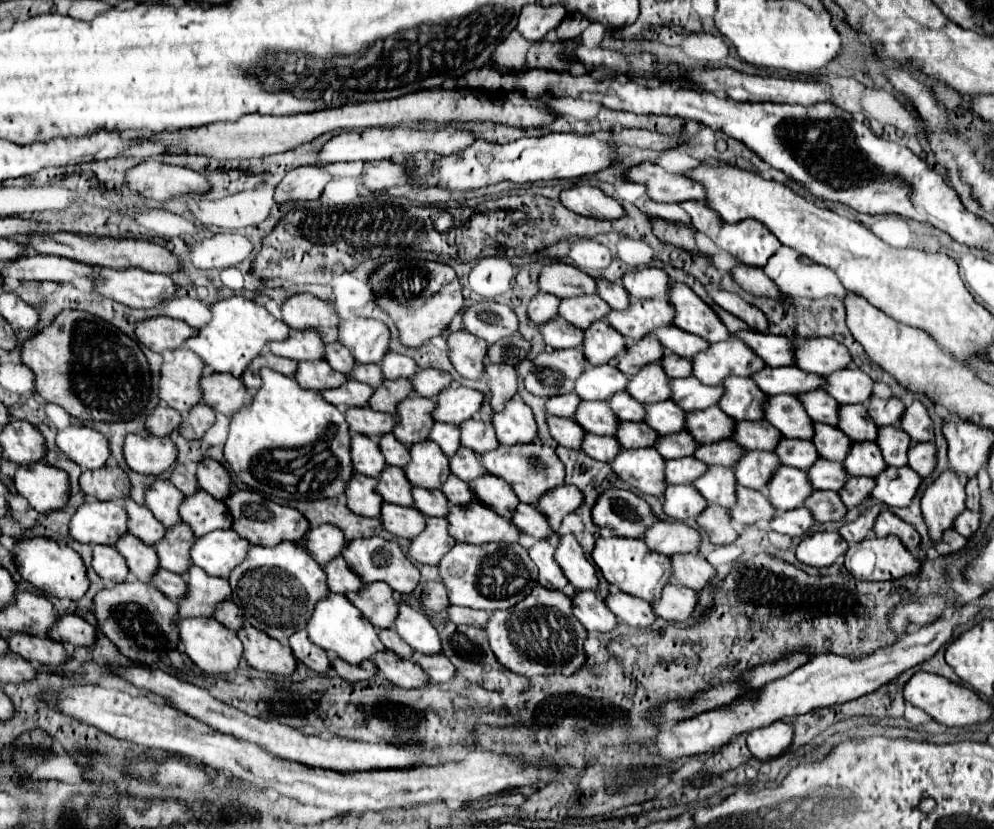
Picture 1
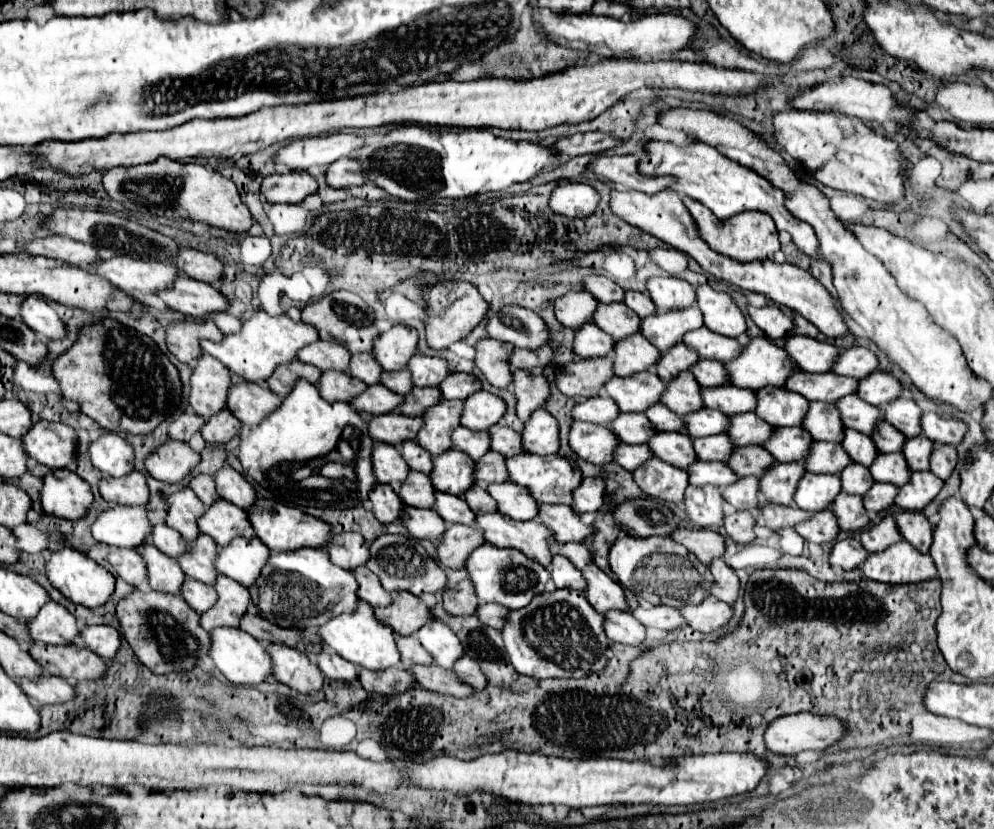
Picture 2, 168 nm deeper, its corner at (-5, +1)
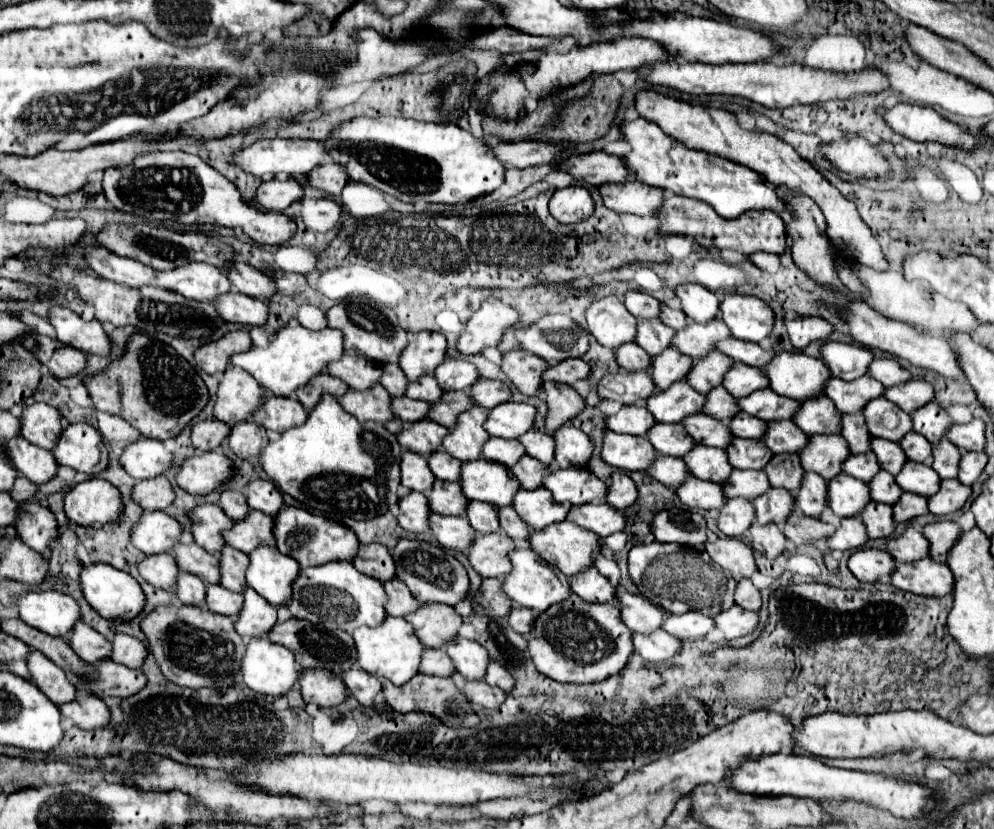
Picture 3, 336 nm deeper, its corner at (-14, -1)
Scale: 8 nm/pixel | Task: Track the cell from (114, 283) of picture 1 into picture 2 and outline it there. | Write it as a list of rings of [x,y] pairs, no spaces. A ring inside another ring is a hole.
[[[179,274],[175,280],[175,288],[159,292],[159,298],[173,310],[189,314],[189,316],[209,316],[215,312],[223,312],[229,308],[229,300],[211,284],[193,280],[185,274]]]

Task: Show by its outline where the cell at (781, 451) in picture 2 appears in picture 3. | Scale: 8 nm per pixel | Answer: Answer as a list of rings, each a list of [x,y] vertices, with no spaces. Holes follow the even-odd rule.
[[[814,434],[808,438],[808,444],[798,452],[802,468],[808,472],[820,474],[824,480],[840,474],[840,460],[848,456],[848,446],[836,434]]]

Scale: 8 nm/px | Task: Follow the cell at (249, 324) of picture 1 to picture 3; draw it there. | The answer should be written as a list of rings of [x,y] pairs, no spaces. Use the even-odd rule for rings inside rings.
[[[284,324],[276,330],[274,338],[268,342],[266,348],[258,348],[252,346],[248,352],[240,352],[234,354],[230,358],[230,364],[244,368],[246,372],[250,372],[256,382],[270,390],[276,396],[292,396],[294,390],[298,386],[304,386],[312,376],[320,374],[322,368],[332,362],[338,360],[344,354],[344,346],[342,346],[342,332],[334,330],[334,328],[322,328],[322,330],[306,330],[300,324]]]

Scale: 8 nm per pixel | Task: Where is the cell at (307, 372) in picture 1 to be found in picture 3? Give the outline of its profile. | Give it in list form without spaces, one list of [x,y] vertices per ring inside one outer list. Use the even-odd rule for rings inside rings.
[[[374,384],[368,390],[348,388],[348,392],[338,398],[338,404],[360,422],[386,422],[394,418],[390,410],[390,394],[380,384]]]

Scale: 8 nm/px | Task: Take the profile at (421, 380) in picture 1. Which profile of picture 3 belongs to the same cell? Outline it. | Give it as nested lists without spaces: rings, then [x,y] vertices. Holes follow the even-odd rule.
[[[478,378],[468,390],[468,394],[482,408],[494,408],[496,404],[510,400],[508,386],[504,382],[488,380],[488,378]]]

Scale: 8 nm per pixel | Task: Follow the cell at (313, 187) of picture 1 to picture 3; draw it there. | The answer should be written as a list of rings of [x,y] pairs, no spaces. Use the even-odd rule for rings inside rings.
[[[272,178],[268,182],[262,182],[256,192],[256,200],[266,210],[278,210],[278,212],[286,210],[302,196],[304,190],[294,178]]]

